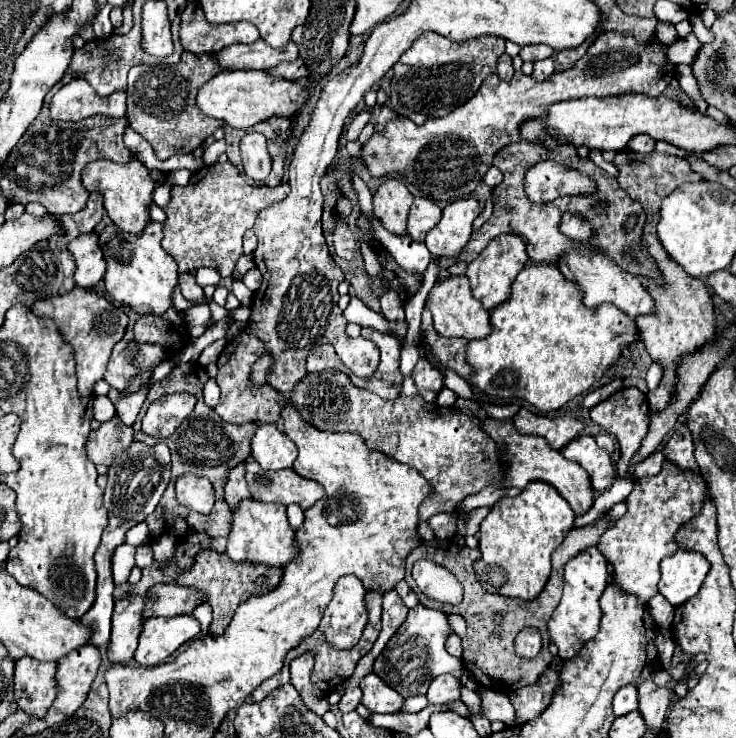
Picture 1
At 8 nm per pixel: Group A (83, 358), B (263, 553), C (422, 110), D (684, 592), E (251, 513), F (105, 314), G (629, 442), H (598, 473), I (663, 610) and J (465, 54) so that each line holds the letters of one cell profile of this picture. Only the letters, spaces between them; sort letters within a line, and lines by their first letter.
A F
B E
C J
D
G
H
I

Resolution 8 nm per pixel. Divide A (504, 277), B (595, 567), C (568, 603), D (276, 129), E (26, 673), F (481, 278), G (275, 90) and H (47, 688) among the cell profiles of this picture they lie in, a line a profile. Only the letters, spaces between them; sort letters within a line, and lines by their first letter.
A F
B C
D
E H
G

